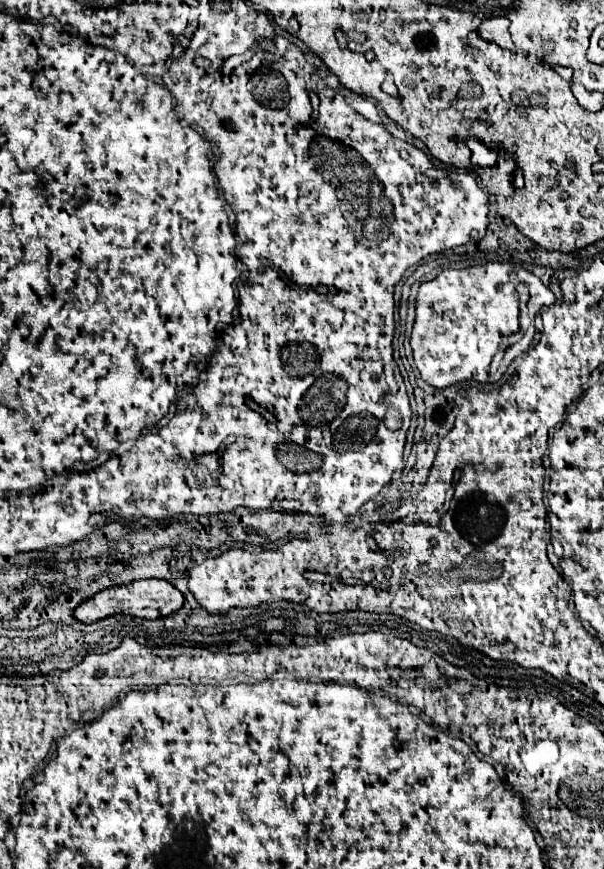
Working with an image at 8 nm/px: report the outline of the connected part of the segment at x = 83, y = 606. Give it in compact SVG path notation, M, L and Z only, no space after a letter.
M144 579L144 581L134 581L128 585L104 589L100 593L88 597L86 601L82 601L74 609L72 615L82 623L94 623L94 621L100 621L100 619L106 619L112 615L132 615L132 617L140 617L140 619L158 619L158 617L168 617L168 615L176 613L182 605L184 605L182 593L176 587L172 587L168 581Z

